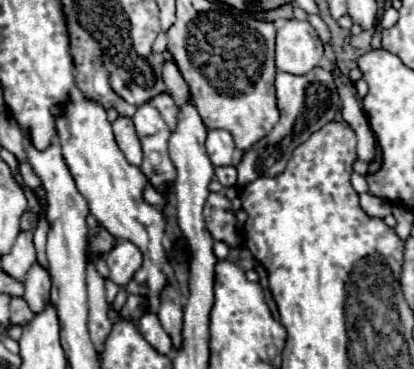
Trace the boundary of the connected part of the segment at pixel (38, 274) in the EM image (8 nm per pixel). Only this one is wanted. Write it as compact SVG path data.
M34 264L34 268L30 270L30 276L26 276L24 296L22 296L34 314L46 308L50 298L50 286L52 286L50 274L40 264Z

